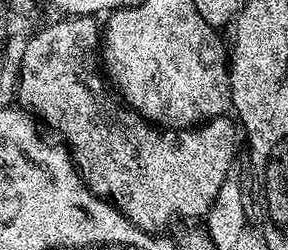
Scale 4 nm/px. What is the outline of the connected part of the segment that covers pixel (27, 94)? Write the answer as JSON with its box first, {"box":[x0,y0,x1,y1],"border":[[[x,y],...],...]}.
{"box":[16,16,238,234],"border":[[[64,16],[56,18],[53,24],[48,24],[44,29],[42,27],[36,30],[29,40],[29,45],[26,46],[26,52],[22,57],[20,81],[17,84],[16,100],[19,107],[32,113],[33,117],[45,120],[54,131],[60,132],[59,139],[63,141],[69,152],[72,154],[72,162],[76,166],[80,177],[84,179],[91,192],[95,196],[99,196],[118,209],[126,219],[138,226],[144,232],[153,234],[167,233],[167,228],[181,216],[184,220],[192,220],[188,222],[196,222],[199,218],[207,217],[214,198],[218,198],[218,190],[222,188],[222,182],[233,171],[234,161],[237,159],[236,152],[236,136],[238,140],[238,128],[231,119],[219,118],[210,120],[208,123],[203,123],[199,127],[181,128],[179,130],[165,130],[153,123],[149,123],[140,116],[132,107],[120,108],[120,104],[116,104],[116,100],[112,100],[112,96],[108,96],[108,92],[104,92],[104,84],[100,84],[100,76],[96,76],[96,57],[101,54],[102,45],[102,28],[101,25],[96,25],[98,22],[96,16]]]}

